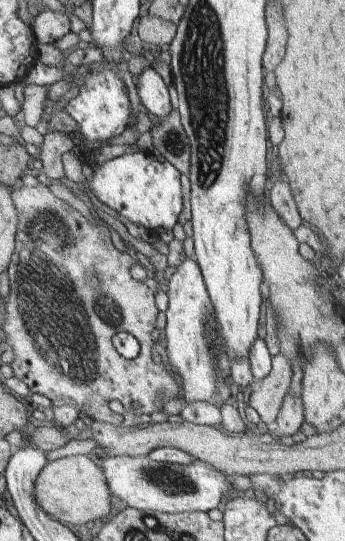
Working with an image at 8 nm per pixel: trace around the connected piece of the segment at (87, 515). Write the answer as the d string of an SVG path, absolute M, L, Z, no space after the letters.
M72 455L44 465L35 482L35 497L49 517L64 524L88 524L111 516L112 493L103 468L93 455Z

